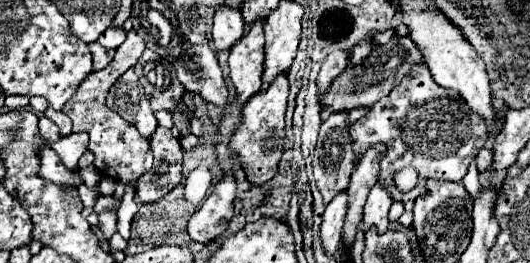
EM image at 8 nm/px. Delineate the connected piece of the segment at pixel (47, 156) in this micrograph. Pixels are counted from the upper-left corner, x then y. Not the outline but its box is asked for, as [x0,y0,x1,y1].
[39,147,83,187]

